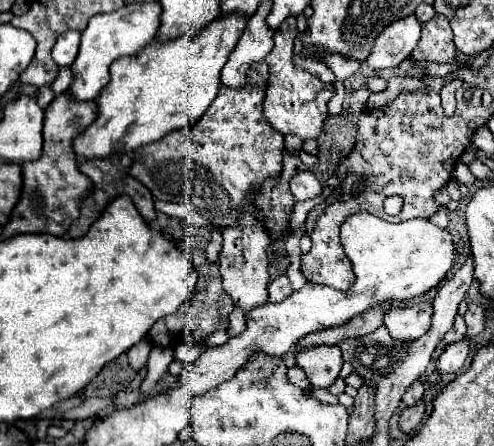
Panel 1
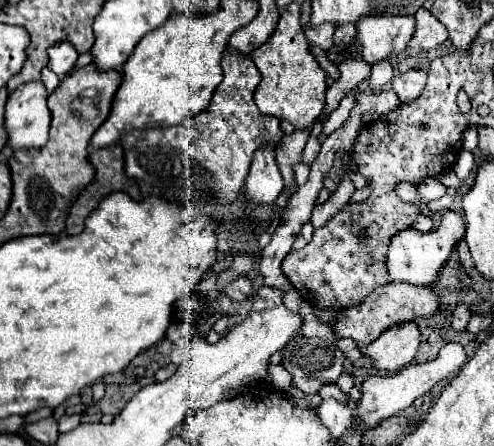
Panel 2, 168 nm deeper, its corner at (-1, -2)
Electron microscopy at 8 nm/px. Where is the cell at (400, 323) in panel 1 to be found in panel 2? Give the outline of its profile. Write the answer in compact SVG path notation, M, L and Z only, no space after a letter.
M416 322L396 324L382 332L374 344L366 346L364 352L372 358L372 364L382 370L396 370L408 366L422 344L422 332Z

